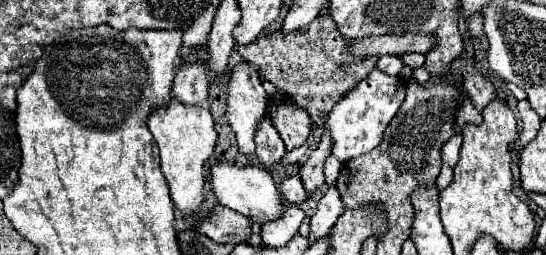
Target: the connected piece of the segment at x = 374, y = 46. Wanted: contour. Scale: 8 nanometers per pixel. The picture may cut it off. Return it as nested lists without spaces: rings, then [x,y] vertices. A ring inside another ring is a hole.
[[[407,34],[407,36],[369,36],[349,42],[349,54],[355,58],[367,56],[405,56],[411,52],[425,54],[431,48],[431,36]]]

